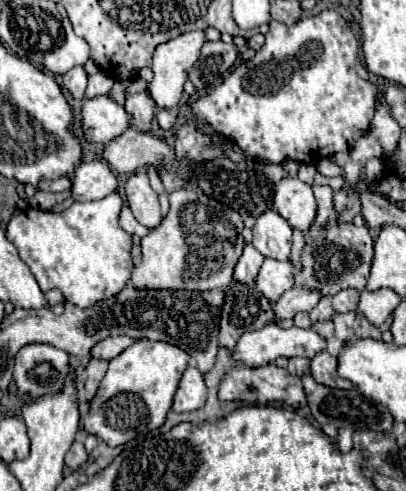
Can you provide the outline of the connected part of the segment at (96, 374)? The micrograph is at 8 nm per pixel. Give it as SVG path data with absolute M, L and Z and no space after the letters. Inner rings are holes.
M91 357L91 361L87 363L87 367L81 373L79 383L77 383L79 385L79 403L81 401L91 401L91 397L95 395L105 371L107 371L107 361Z

